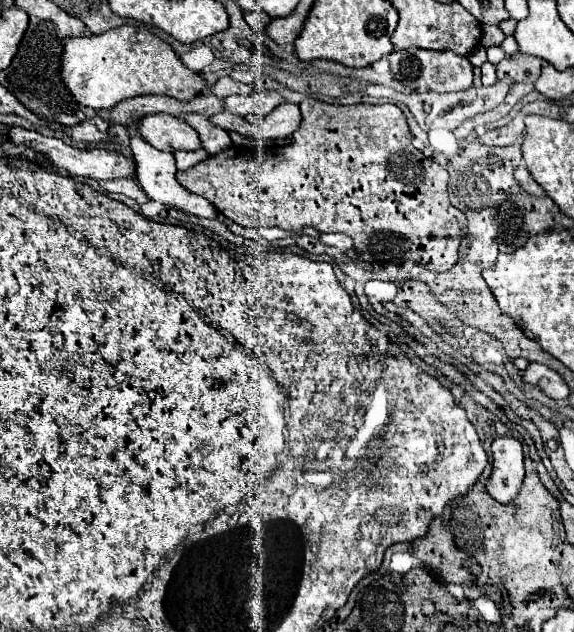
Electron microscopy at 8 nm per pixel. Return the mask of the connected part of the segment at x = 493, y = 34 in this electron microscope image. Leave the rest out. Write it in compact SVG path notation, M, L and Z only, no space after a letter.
M483 26L481 30L481 46L483 48L491 48L491 46L499 46L503 42L505 34L501 32L499 26Z

